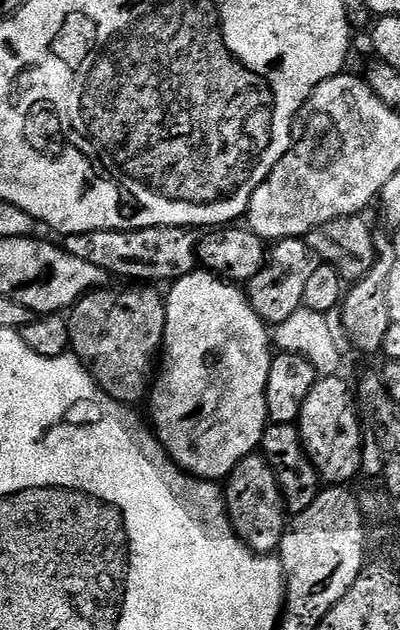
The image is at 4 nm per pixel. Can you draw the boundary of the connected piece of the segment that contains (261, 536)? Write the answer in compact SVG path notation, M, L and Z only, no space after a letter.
M257 451L243 457L234 467L234 471L228 474L223 491L224 501L228 504L228 518L232 520L232 525L237 533L248 542L254 552L261 555L275 554L282 543L282 535L288 526L290 514L284 504L278 475L274 473L274 467L265 459L264 454Z

